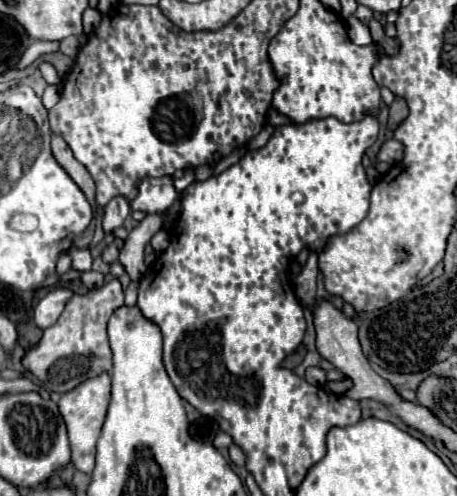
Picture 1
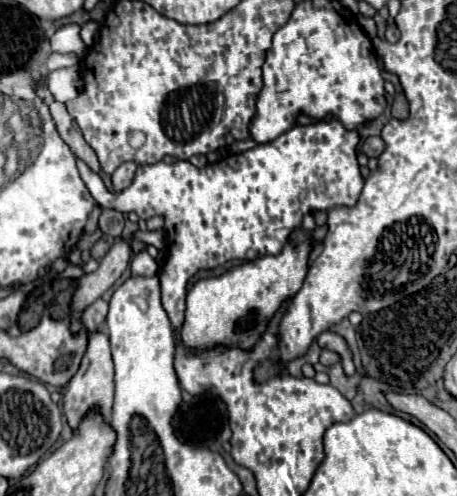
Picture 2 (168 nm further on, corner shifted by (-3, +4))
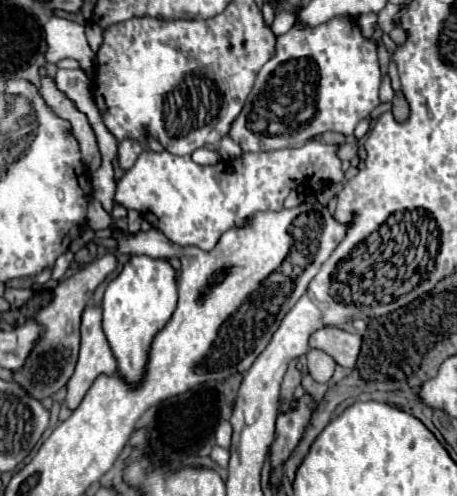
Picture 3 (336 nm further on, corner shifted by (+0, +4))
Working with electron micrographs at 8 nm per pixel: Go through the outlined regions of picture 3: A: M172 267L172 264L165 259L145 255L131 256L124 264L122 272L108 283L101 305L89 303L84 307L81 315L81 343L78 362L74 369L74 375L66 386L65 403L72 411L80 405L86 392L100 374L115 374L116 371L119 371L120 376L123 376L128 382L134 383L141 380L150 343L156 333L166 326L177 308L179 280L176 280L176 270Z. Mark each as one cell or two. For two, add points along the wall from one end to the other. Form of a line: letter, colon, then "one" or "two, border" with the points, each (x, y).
A: two, border (101, 305), (101, 328), (117, 362), (117, 370)

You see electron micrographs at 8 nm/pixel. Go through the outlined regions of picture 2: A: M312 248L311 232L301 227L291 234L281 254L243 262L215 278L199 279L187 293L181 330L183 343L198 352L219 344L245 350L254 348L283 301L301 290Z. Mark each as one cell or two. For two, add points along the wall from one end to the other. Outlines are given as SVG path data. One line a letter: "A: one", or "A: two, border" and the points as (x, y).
A: one

